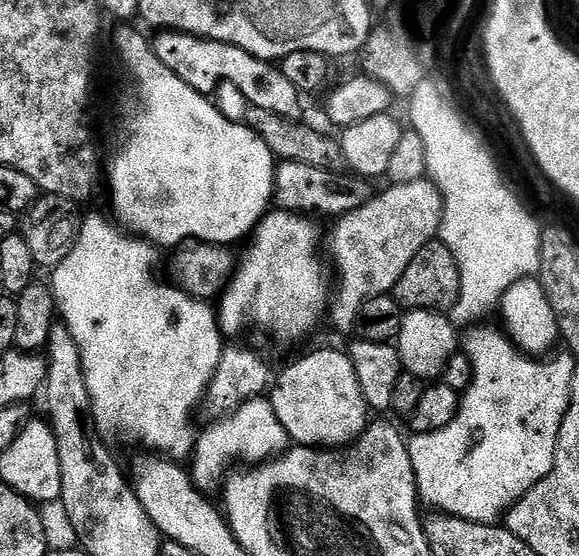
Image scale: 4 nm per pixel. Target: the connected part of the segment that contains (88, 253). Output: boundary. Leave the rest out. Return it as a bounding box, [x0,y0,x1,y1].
[50,217,226,463]

